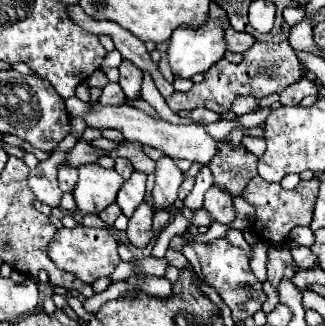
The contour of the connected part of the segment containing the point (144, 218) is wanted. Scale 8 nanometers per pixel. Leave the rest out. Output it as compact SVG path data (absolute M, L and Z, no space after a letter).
M143 202L129 218L129 228L127 228L127 238L135 248L143 250L151 242L153 238L151 222L153 222L153 210L147 202Z

